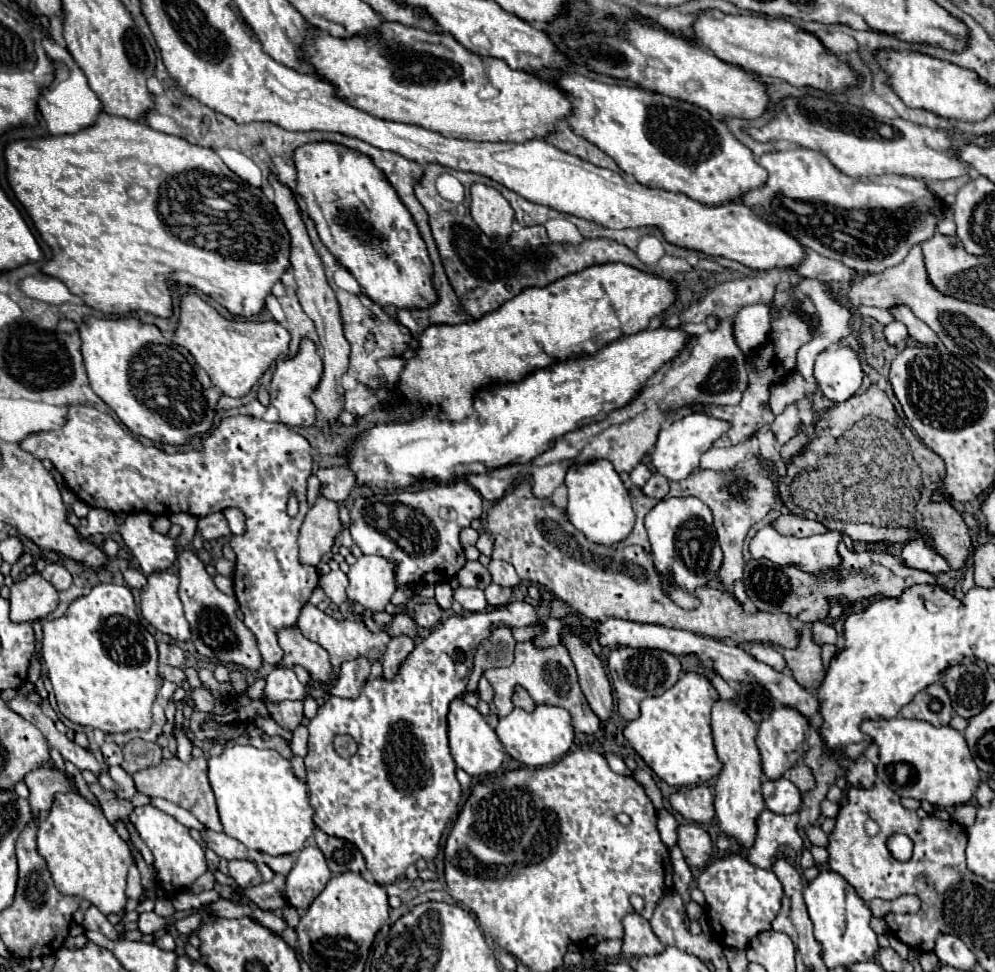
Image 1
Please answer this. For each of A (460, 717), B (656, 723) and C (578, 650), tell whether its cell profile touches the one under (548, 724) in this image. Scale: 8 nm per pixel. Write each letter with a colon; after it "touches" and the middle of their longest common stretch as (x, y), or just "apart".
A: touches (500, 742)
B: apart
C: apart

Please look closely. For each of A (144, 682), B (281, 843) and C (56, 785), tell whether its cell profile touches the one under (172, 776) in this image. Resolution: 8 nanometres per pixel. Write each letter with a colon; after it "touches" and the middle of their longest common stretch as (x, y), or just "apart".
A: apart
B: touches (214, 796)
C: apart

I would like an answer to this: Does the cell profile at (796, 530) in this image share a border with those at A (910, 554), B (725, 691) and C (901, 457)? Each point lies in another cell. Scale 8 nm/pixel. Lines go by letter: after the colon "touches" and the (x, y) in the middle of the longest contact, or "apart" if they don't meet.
A: apart
B: apart
C: touches (809, 518)

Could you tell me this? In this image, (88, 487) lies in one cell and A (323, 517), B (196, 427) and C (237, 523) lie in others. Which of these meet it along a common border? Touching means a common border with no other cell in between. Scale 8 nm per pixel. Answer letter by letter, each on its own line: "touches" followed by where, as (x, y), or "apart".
A: touches (297, 543)
B: touches (125, 426)
C: touches (244, 517)

